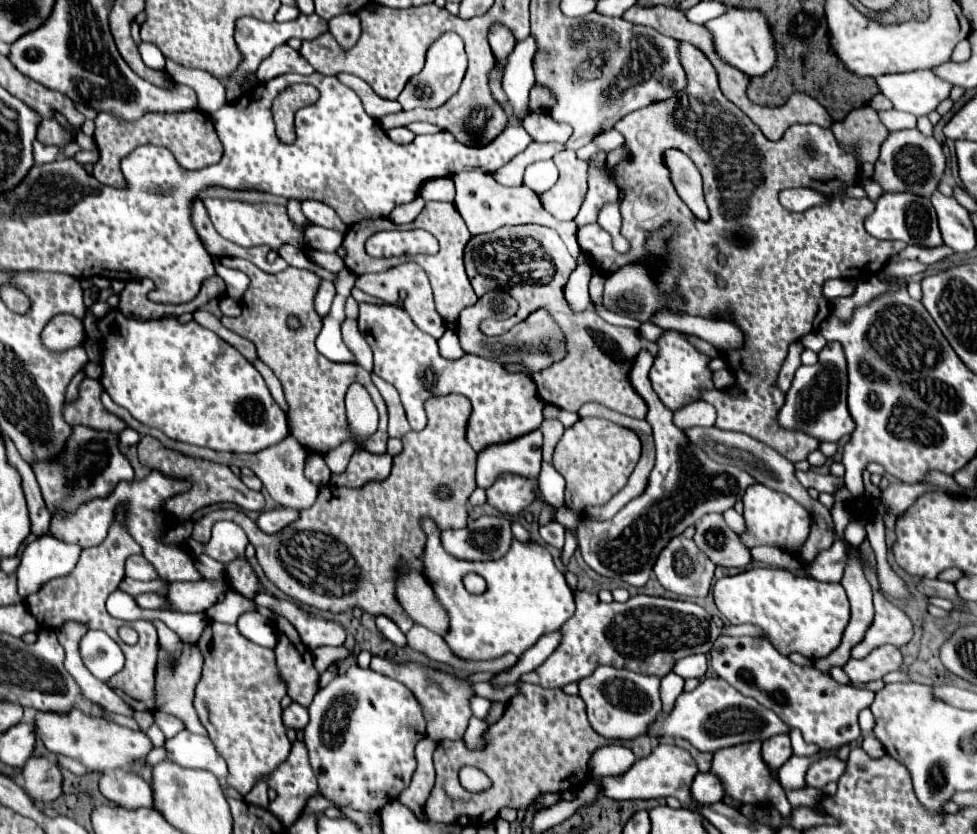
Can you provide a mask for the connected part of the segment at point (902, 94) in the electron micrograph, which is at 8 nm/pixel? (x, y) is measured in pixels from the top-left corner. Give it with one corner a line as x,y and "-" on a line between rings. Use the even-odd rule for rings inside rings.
932,69
876,77
880,91
894,103
894,109
916,117
934,111
948,95
952,85
936,77

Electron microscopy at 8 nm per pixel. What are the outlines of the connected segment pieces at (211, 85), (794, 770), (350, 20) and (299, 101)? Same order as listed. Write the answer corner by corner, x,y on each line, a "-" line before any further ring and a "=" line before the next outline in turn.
166,58
165,70
173,80
191,87
201,110
213,113
226,104
226,91
222,82
202,69
186,69
=
838,749
830,751
820,750
812,757
796,757
796,755
792,755
792,757
778,769
780,785
782,785
784,789
802,789
802,787
806,787
806,783
804,783
804,775
806,775
808,763
814,763
814,761
818,761
818,759
822,759
822,757
834,755
837,751
=
342,13
342,15
336,15
332,19
332,25
330,25
330,31
334,33
336,41
343,49
350,49
353,47
362,33
362,27
360,27
360,19
358,15
348,15
348,13
=
306,84
290,85
273,101
272,114
276,123
276,135
282,143
294,143
294,113
302,107
308,107
316,101
318,93
314,87

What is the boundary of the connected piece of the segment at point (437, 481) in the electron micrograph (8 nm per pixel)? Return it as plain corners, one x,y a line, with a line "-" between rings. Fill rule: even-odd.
462,395
432,397
426,401
426,415
428,415
428,425
422,431
410,431
404,435
404,451
394,457
392,472
384,481
369,482
361,489
322,487
316,503
310,509
304,509
298,521
294,521
292,525
284,527
284,531
274,535
266,535
264,531
260,531
258,525
252,519
248,519
242,511
220,509
196,521
190,537
198,543
206,543
214,521
220,519
232,521
244,529
248,541
254,545
258,563
264,569
266,577
292,599
332,613
344,613
348,609
360,607
366,613
390,617
402,629
402,633
408,633
414,621
408,613
404,613
402,605
396,601
396,577
398,577
398,567
404,561
406,567
418,573
424,571
422,553
424,553
426,535
420,529
420,519
426,515
432,517
442,531
464,528
464,525
468,525
468,500
477,487
474,481
474,469
478,455
466,441
466,421
470,417
470,401
-
440,485
448,485
452,489
450,499
438,499
437,492

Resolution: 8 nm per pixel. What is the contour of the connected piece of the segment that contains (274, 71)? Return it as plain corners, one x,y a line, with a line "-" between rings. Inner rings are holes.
280,45
272,51
268,59
260,63
256,75
258,81
264,83
286,73
310,75
312,71
314,67
298,51
294,51
290,45

